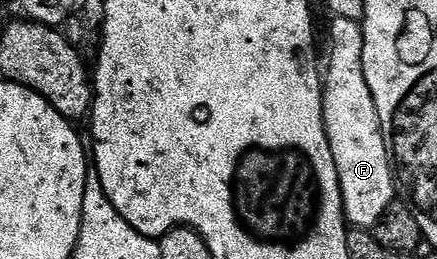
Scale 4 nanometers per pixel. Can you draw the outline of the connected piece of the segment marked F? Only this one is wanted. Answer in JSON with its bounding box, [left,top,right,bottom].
[323,18,395,228]

